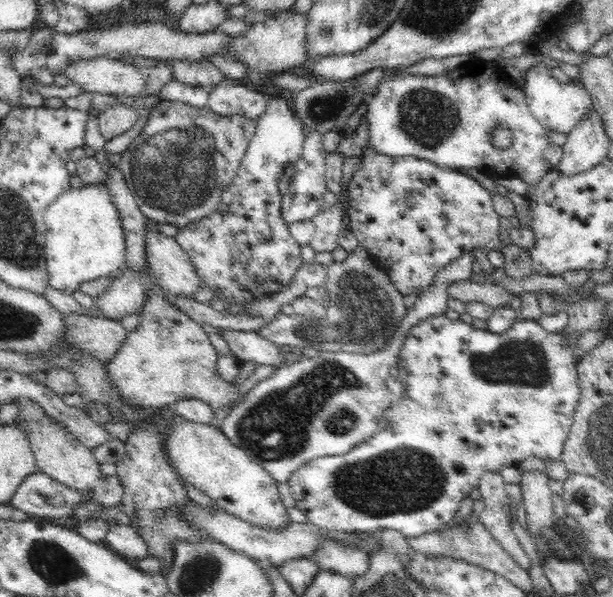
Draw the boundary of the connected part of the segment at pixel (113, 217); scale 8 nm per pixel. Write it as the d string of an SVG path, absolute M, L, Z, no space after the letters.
M103 182L89 184L80 188L71 187L47 206L44 223L48 232L45 233L44 251L46 252L46 269L48 283L65 294L73 294L79 289L79 284L101 277L109 277L118 273L126 264L125 235L119 213L113 204L109 191Z

